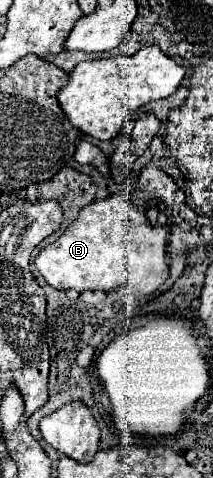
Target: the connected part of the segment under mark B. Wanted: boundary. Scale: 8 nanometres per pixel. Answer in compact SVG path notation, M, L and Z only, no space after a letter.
M147 165L141 171L139 191L129 195L109 195L101 201L93 201L83 211L79 211L77 219L65 229L65 233L47 247L35 259L35 265L43 279L55 289L77 289L83 291L111 291L125 285L137 285L143 293L153 293L159 285L167 281L169 265L167 265L167 233L171 223L171 207L173 207L173 193L175 181L155 165Z

